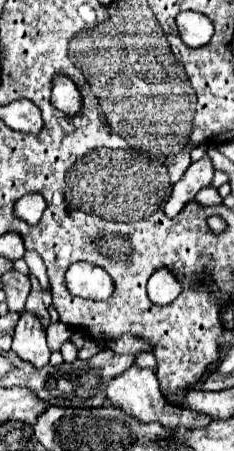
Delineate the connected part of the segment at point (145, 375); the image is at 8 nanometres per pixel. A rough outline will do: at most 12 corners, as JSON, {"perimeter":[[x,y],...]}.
{"perimeter":[[124,370],[108,400],[166,430],[206,428],[212,416],[170,404],[154,370]]}

